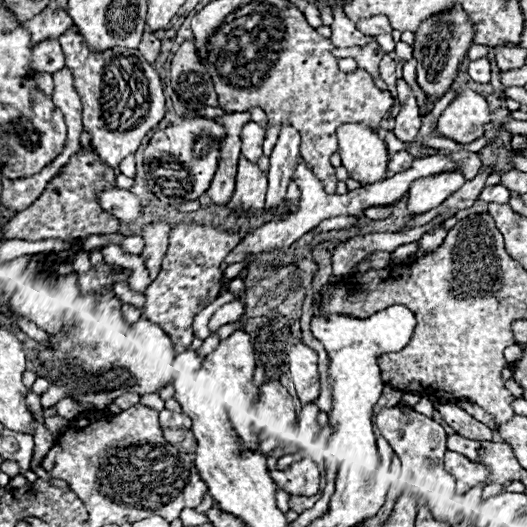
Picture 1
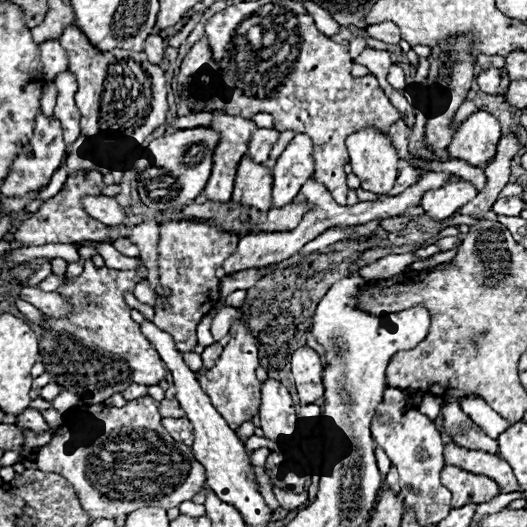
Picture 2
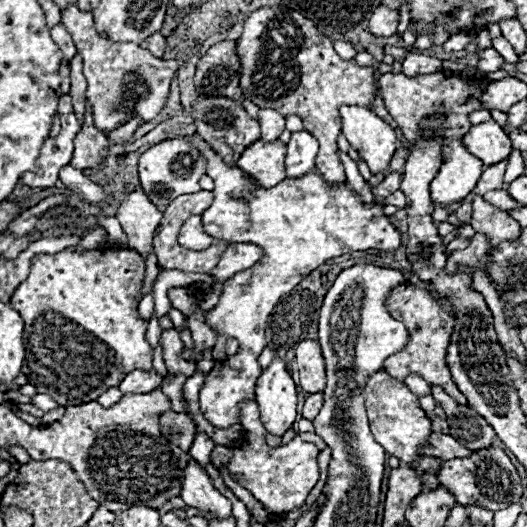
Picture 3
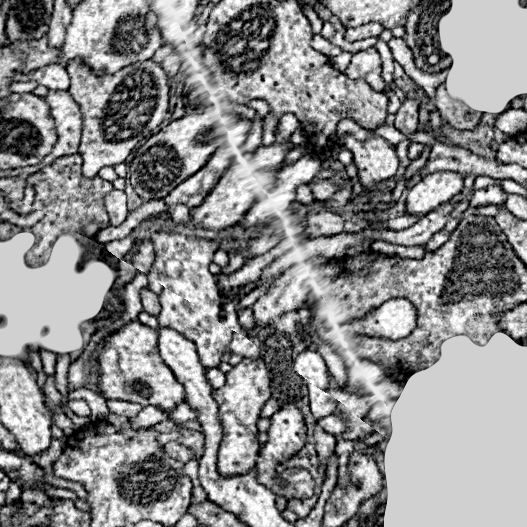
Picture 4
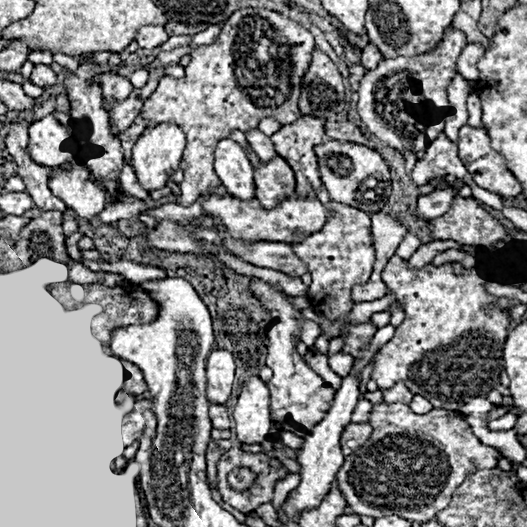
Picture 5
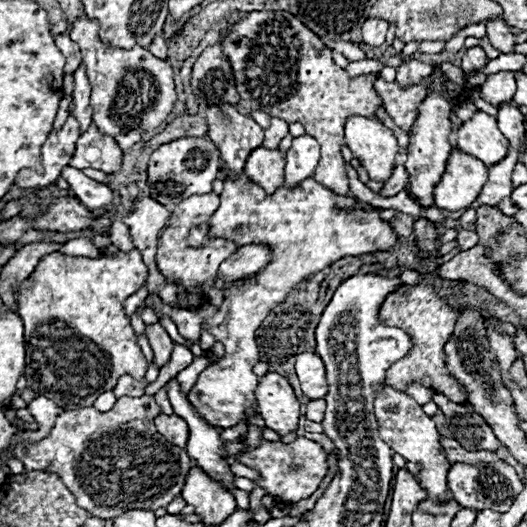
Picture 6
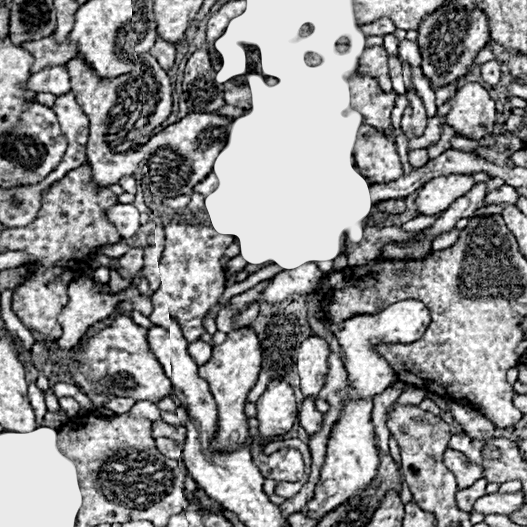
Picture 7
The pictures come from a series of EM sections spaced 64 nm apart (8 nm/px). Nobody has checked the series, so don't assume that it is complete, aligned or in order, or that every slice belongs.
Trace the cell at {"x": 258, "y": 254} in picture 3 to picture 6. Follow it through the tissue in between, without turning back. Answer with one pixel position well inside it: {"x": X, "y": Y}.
{"x": 246, "y": 260}

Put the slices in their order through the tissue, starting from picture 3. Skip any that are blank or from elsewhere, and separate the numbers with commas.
3, 6, 5, 2, 1, 7, 4

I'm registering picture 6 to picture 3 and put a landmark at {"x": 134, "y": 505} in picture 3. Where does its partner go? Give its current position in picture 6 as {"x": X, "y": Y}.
{"x": 129, "y": 507}

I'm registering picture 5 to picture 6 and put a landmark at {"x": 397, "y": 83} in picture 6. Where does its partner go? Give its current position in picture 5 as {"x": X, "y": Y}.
{"x": 128, "y": 87}

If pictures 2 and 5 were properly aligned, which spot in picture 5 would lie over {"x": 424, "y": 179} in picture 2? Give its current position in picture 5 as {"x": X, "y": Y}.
{"x": 104, "y": 177}

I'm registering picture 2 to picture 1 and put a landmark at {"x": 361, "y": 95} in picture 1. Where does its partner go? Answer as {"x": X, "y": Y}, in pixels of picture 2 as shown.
{"x": 372, "y": 105}

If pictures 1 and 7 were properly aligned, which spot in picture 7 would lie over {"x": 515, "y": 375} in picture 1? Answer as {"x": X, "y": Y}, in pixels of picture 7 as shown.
{"x": 526, "y": 372}

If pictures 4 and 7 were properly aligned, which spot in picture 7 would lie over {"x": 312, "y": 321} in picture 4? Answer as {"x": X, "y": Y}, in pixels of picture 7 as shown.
{"x": 317, "y": 312}

